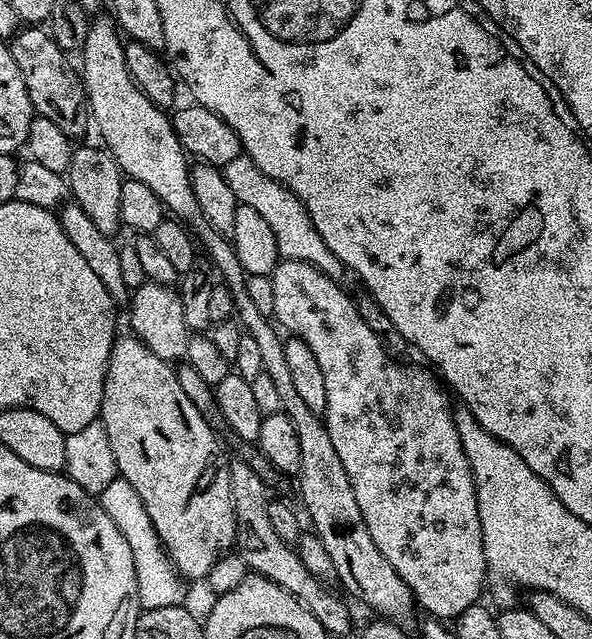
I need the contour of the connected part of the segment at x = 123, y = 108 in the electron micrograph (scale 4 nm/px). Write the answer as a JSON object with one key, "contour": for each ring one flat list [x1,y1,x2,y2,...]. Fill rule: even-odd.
{"contour":[[110,16,94,18,79,55,92,122,94,126,96,123,104,146,114,155,119,168,130,180,144,182,161,199,164,208,172,216,189,223,192,221,192,230,206,251,206,258,233,296,235,317,243,326,246,336,258,344,263,372,269,375,269,379,273,379,281,399,281,411,291,418,293,431,297,431,297,444,301,447,301,467,297,474,299,497,311,516,314,536,321,539,329,559,333,559,333,567,337,567,338,584,344,585,357,600,364,601,380,618,392,623,407,623,403,621,409,620,411,612,417,609,415,597,401,575,397,575,393,563,389,563,389,559,377,551,377,543,373,543,373,535,369,535,369,527,365,527,361,507,357,507,353,483,349,483,349,475,345,475,345,467,341,467,341,459,333,448,333,439,329,439,326,421,320,414,309,411,301,394,295,390,285,360,284,338,279,337,280,330,273,324,271,317,261,315,261,310,249,300,246,268,236,255,234,244,202,220,200,207,193,195,191,165,176,137,172,120,136,87,125,67,124,42,119,37,120,32]]}

